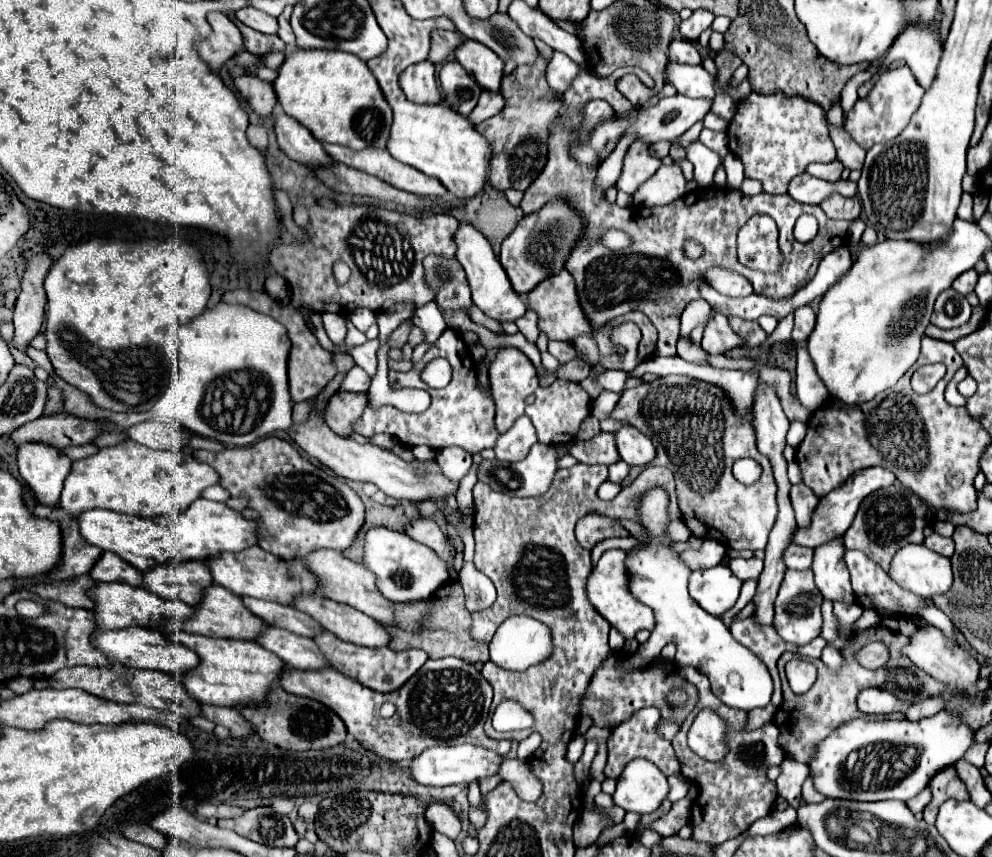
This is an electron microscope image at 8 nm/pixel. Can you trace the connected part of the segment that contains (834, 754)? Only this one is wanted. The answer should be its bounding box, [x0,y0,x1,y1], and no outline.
[810,710,976,802]

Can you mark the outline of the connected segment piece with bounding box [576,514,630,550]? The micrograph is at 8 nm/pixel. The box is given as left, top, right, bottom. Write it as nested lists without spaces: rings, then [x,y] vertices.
[[[586,514],[578,524],[576,524],[576,538],[578,542],[586,548],[592,550],[592,546],[604,538],[612,536],[630,536],[620,524],[612,518],[602,518],[598,514]]]

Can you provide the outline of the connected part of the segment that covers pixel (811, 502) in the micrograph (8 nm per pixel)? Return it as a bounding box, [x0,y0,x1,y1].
[790,484,820,526]

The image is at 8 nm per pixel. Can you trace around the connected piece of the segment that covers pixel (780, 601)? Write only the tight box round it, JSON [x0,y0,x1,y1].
[774,570,822,644]

